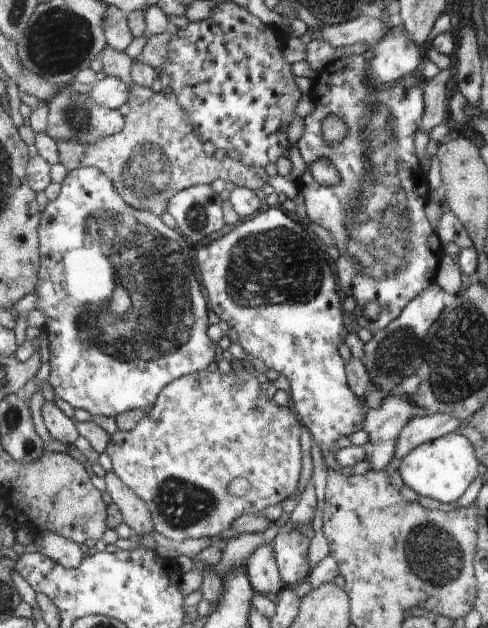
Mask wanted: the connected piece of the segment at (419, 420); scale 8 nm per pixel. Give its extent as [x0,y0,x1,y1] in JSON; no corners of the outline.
[395,414,468,460]

